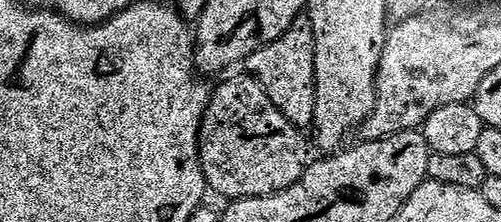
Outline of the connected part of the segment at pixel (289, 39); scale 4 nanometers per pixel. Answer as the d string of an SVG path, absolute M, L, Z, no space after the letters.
M296 25L269 45L259 47L245 60L245 71L267 94L269 101L294 127L302 128L315 118L315 38L310 26Z

